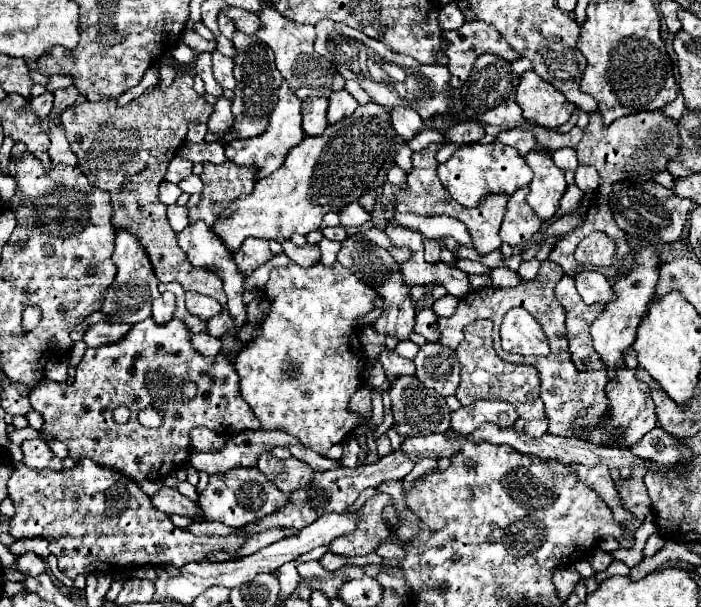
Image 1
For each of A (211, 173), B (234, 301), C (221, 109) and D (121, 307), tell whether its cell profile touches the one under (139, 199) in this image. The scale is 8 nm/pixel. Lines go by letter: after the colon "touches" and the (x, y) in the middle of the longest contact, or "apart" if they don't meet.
A: apart
B: touches (202, 268)
C: touches (211, 114)
D: touches (144, 248)

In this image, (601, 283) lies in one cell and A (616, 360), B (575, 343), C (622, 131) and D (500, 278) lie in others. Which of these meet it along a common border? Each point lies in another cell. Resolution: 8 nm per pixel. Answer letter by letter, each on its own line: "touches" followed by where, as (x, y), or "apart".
A: touches (613, 293)
B: touches (581, 296)
C: touches (600, 272)
D: apart

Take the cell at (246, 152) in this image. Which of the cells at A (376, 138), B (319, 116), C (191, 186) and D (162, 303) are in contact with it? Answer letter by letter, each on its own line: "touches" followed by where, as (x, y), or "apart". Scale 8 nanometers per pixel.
A: touches (284, 161)
B: touches (300, 119)
C: apart
D: apart

